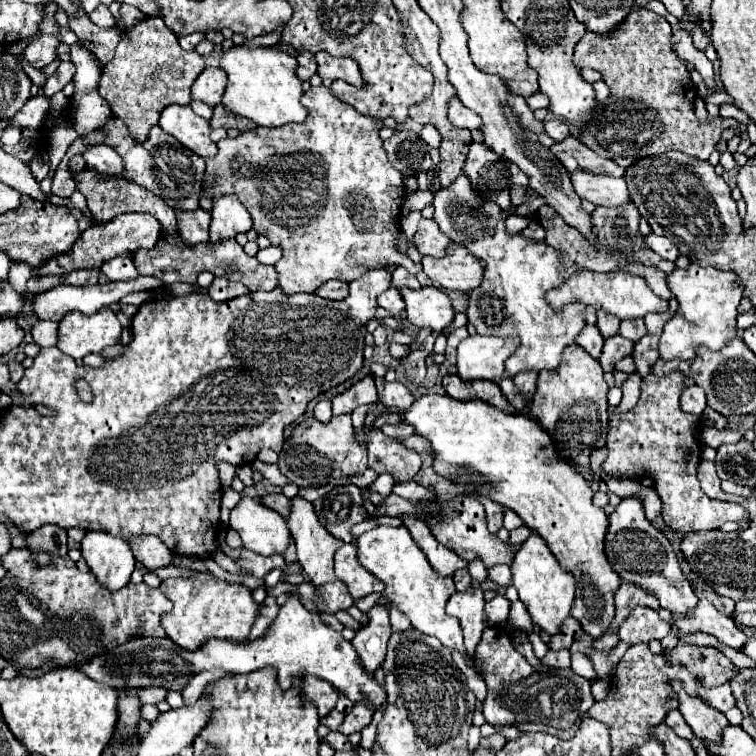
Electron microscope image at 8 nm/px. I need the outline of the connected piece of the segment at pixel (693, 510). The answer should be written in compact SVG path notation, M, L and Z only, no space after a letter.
M649 373L641 383L639 403L617 419L611 409L611 431L607 437L607 461L603 469L613 477L651 477L655 491L663 501L663 521L677 533L685 535L691 531L719 529L725 521L749 519L749 513L735 503L709 499L695 475L701 461L701 443L697 439L699 417L683 413L679 407L679 395L685 389L683 373L671 373L657 377Z

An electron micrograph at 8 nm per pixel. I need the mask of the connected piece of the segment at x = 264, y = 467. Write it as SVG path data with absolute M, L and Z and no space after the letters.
M257 463L257 471L265 477L265 479L269 479L273 485L279 485L279 487L285 487L285 485L289 485L289 479L279 471L279 467L277 465L269 465L269 463Z

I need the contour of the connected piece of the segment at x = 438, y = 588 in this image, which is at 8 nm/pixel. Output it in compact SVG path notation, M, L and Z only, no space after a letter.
M373 527L371 531L357 537L357 549L359 549L359 563L371 571L377 579L385 583L383 599L397 605L409 619L411 625L425 633L437 637L445 647L459 651L465 657L465 663L479 673L477 657L469 657L463 647L463 633L461 625L455 617L445 613L445 605L455 591L453 577L441 577L427 561L425 553L417 547L417 543L411 539L407 527Z

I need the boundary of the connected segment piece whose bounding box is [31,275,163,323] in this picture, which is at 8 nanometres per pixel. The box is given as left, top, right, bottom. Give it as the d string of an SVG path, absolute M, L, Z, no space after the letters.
M141 275L137 279L131 279L131 281L111 281L111 283L105 283L105 285L97 283L97 285L89 285L89 287L59 285L59 287L47 289L45 293L39 293L33 299L31 313L37 319L59 323L69 311L81 311L85 315L91 315L91 313L97 313L101 307L109 307L113 303L119 303L119 299L125 297L125 295L129 295L129 293L135 293L135 291L153 291L153 289L159 289L161 285L163 285L161 279L157 279L157 277L141 277Z

